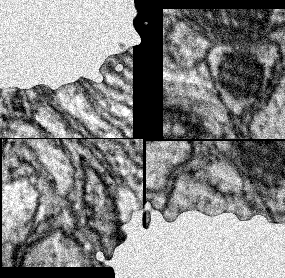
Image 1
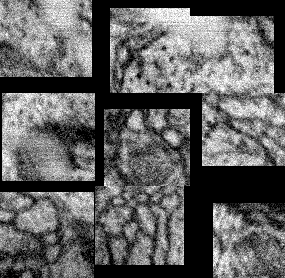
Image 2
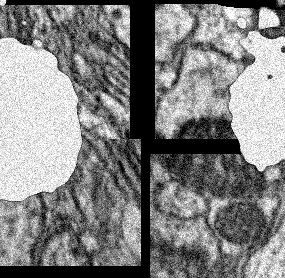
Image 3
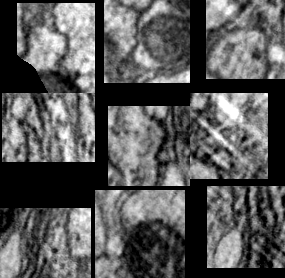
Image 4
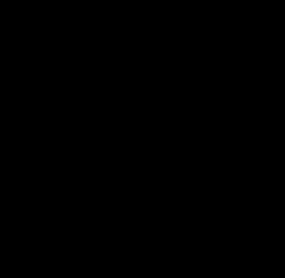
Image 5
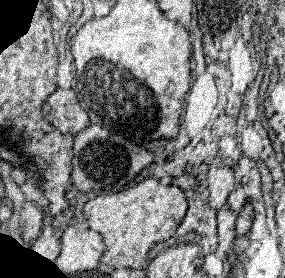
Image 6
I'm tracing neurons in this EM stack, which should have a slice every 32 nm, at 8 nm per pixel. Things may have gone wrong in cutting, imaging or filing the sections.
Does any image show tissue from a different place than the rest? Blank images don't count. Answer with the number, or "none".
2

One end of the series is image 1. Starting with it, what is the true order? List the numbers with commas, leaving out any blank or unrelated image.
1, 6, 3, 4

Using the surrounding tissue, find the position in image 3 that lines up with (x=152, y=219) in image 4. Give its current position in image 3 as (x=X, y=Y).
(x=184, y=124)

